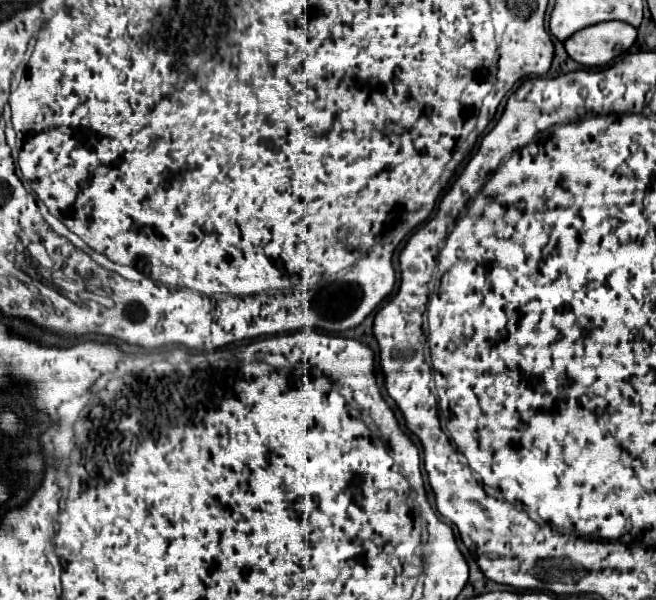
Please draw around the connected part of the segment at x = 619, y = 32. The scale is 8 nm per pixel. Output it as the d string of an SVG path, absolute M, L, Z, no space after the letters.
M610 21L606 25L582 29L582 33L564 41L564 47L576 63L584 67L602 67L626 53L636 43L636 37L638 31L634 27Z

